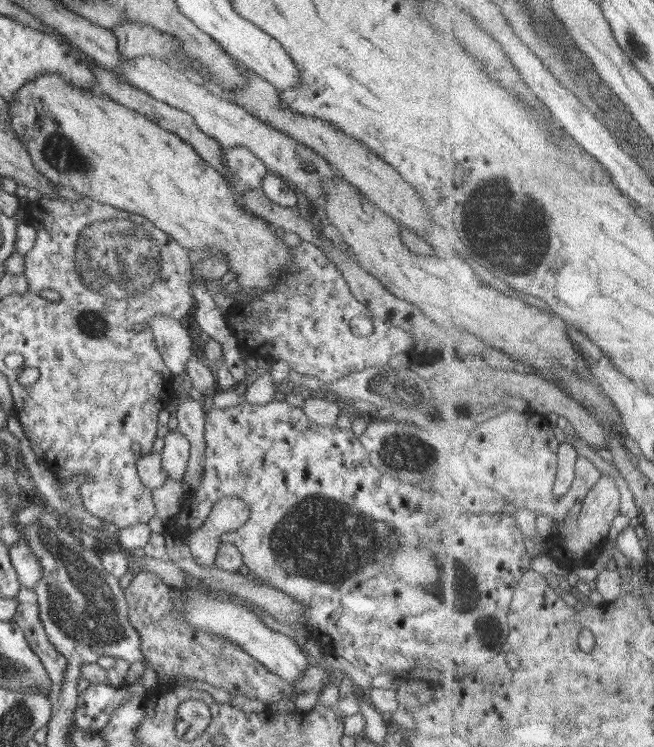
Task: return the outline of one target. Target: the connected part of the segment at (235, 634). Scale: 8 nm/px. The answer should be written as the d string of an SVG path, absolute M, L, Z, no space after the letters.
M195 585L187 590L179 589L181 600L173 602L173 616L179 620L186 620L191 626L211 636L222 636L240 646L249 656L258 660L270 673L277 674L289 685L295 686L304 677L309 667L308 658L301 648L284 634L270 630L261 622L257 615L246 607L236 606L233 603L209 600L204 592L197 591Z

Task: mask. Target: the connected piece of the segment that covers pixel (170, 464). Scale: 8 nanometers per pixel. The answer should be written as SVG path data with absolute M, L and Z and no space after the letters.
M169 430L163 438L164 448L161 450L162 466L170 480L183 480L191 457L191 444L180 430Z

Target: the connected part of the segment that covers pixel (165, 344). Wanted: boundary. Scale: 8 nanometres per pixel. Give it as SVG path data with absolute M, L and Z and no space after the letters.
M156 315L150 319L150 330L154 334L158 352L174 376L184 372L188 359L194 355L193 344L186 328L180 321L168 315Z

